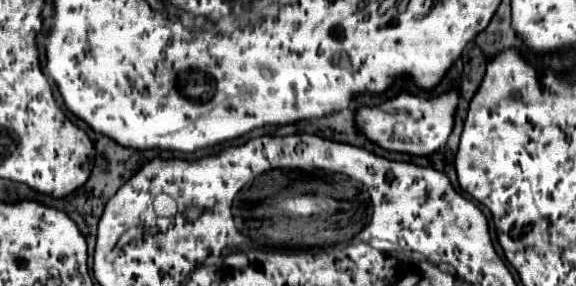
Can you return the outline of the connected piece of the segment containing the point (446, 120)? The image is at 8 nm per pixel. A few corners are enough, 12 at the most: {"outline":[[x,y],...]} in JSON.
{"outline":[[456,89],[358,109],[388,151],[428,155],[452,133]]}

